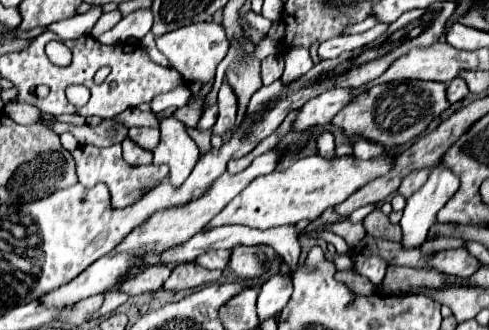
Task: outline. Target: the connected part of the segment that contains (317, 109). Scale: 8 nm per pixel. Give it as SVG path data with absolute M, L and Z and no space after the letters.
M335 87L331 91L317 95L315 99L311 99L301 107L301 111L297 113L291 125L291 131L299 133L313 125L321 125L321 127L329 125L331 119L351 101L349 95L351 95L351 89L341 89L341 87Z

